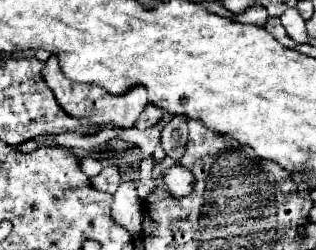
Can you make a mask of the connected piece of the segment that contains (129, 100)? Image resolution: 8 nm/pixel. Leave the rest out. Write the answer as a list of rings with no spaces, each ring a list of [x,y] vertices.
[[[52,54],[46,64],[44,64],[44,70],[42,70],[42,76],[46,78],[46,84],[50,86],[50,90],[54,92],[58,104],[70,114],[70,116],[76,116],[76,118],[88,118],[100,126],[104,124],[112,124],[112,126],[120,126],[120,128],[130,128],[136,118],[140,116],[140,112],[146,108],[148,104],[148,96],[142,96],[138,100],[138,86],[126,90],[124,94],[110,94],[108,90],[96,86],[96,84],[80,84],[80,82],[70,82],[64,74],[62,74],[62,68],[60,68],[60,62],[56,58],[56,54]]]

